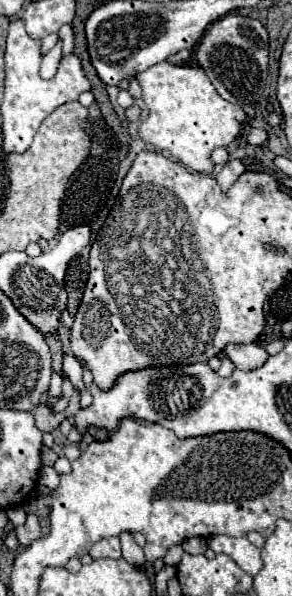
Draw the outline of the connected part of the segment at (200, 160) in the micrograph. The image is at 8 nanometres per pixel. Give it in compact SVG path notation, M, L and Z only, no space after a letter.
M159 63L137 75L143 89L143 101L149 107L149 115L139 125L139 135L145 143L157 149L169 151L183 165L199 173L211 173L213 163L209 155L217 147L227 147L241 131L241 123L247 117L239 105L233 105L219 97L205 71L199 67Z

